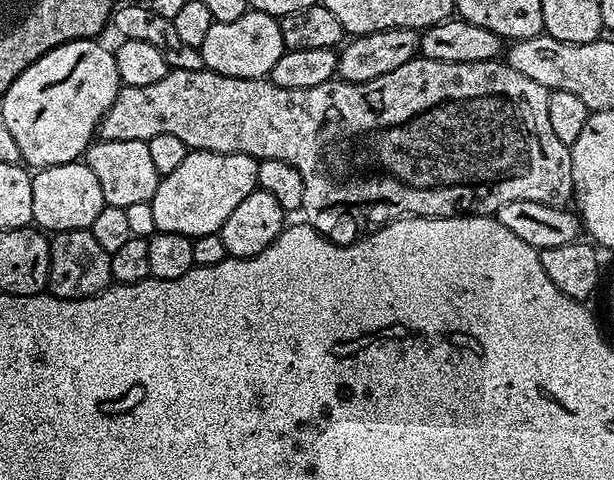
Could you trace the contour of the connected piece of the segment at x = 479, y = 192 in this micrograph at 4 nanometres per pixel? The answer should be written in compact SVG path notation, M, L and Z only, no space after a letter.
M423 56L411 58L402 68L394 68L394 72L386 72L386 76L377 76L365 82L342 82L333 80L326 84L314 84L314 88L278 88L268 78L235 78L222 76L213 70L173 70L169 69L162 80L154 84L146 84L142 88L121 85L114 96L114 104L102 116L100 138L106 140L142 140L147 142L154 136L178 136L189 151L205 150L206 152L222 152L223 154L245 154L254 159L286 160L294 168L298 168L298 176L302 176L302 215L303 221L312 226L320 235L338 246L349 246L358 242L374 230L379 230L388 222L398 218L415 216L417 218L455 218L457 216L492 216L502 204L510 204L510 200L530 200L538 204L564 206L573 197L572 165L570 164L570 148L558 140L558 135L550 128L550 116L546 109L550 91L542 88L534 80L522 76L522 72L514 72L507 61L490 62L443 62L430 60Z

